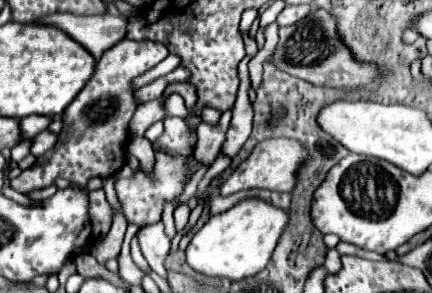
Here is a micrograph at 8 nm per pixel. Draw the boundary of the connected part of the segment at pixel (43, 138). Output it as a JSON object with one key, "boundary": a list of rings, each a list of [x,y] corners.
{"boundary":[[[44,130],[40,132],[36,138],[34,138],[34,144],[32,144],[32,154],[34,156],[42,156],[46,150],[50,150],[58,140],[58,134],[54,134],[52,130]]]}

